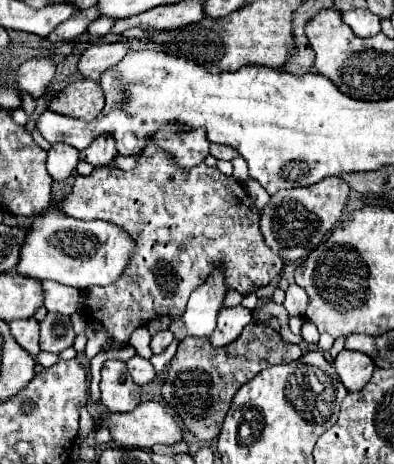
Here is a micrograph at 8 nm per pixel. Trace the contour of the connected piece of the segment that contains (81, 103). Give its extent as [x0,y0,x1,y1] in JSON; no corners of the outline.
[50,80,104,122]

